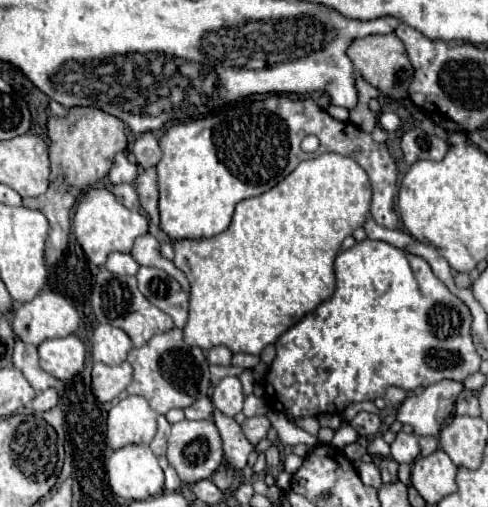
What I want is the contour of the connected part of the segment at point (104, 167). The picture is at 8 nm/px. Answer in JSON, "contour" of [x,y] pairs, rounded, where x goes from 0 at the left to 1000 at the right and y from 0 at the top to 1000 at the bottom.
{"contour":[[[145,211],[133,231],[105,227],[96,235],[100,270],[100,318],[105,318],[105,361],[96,381],[72,393],[51,393],[51,404],[84,416],[100,432],[100,467],[92,479],[92,511],[100,523],[125,511],[141,452],[145,452],[145,412],[166,381],[203,361],[232,325],[232,306],[256,298],[260,266],[256,243],[223,223],[195,211]]]}

